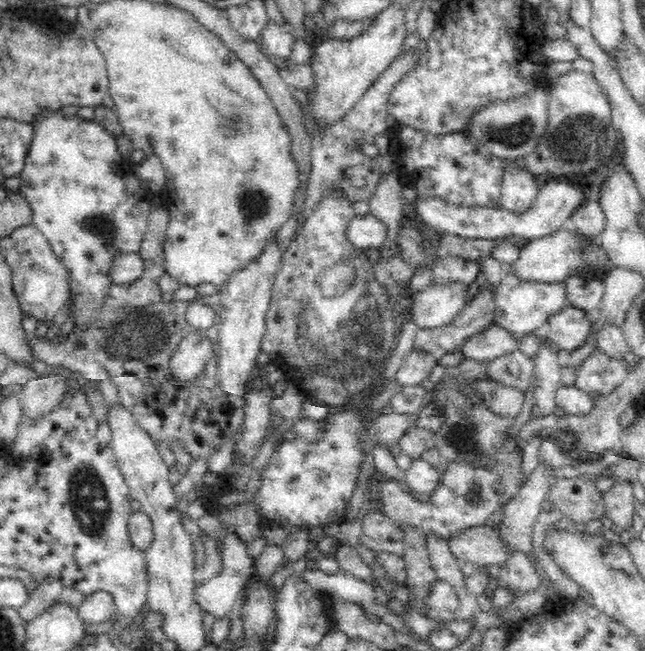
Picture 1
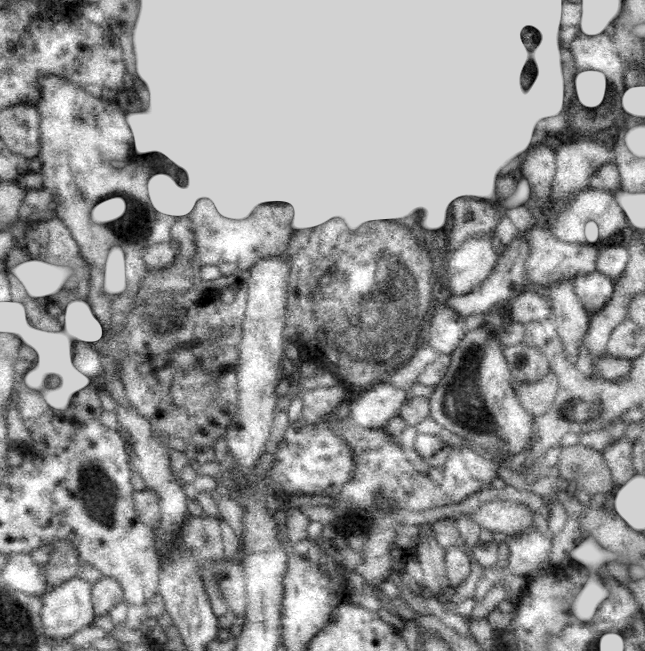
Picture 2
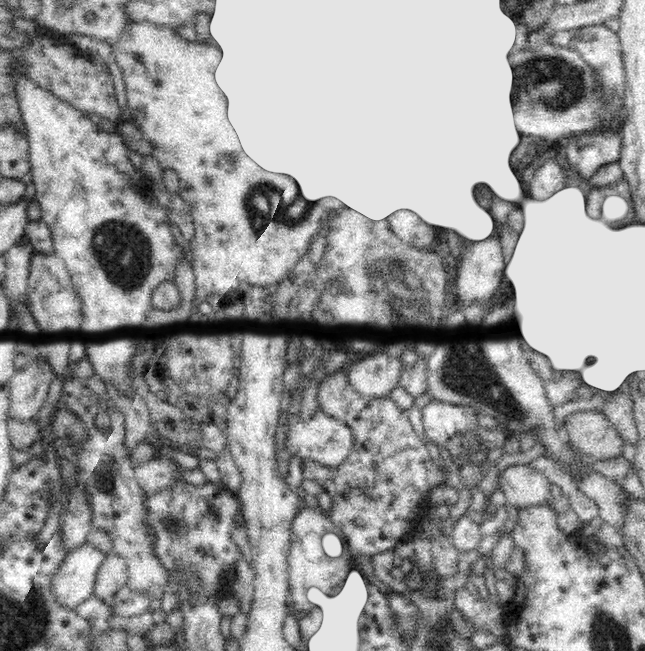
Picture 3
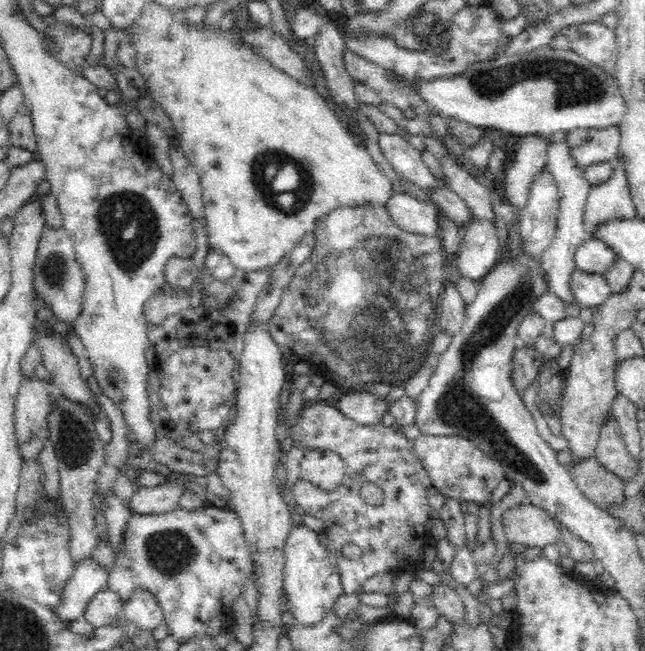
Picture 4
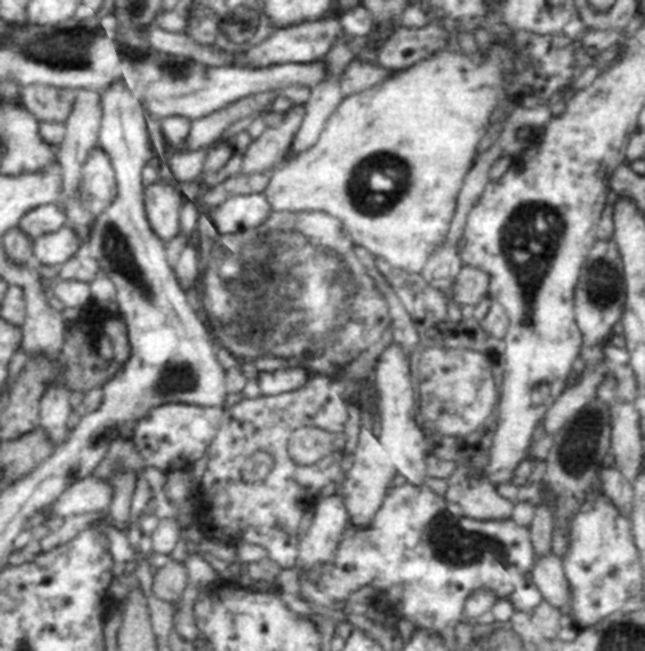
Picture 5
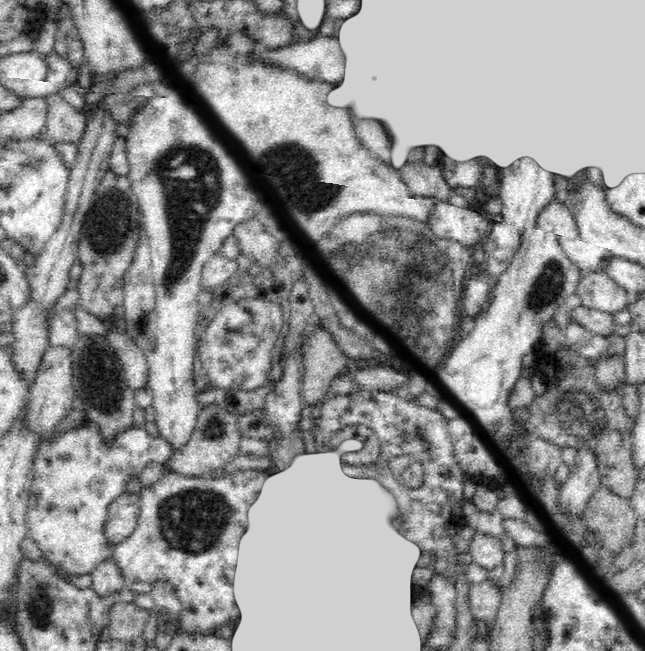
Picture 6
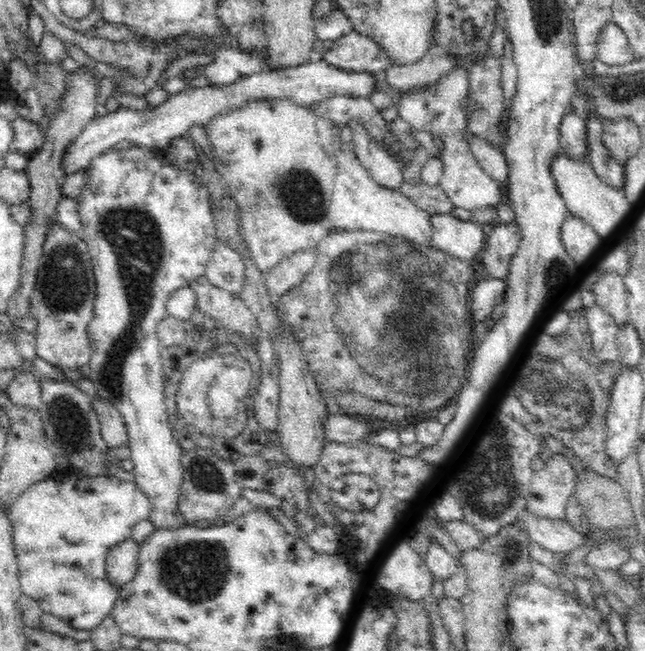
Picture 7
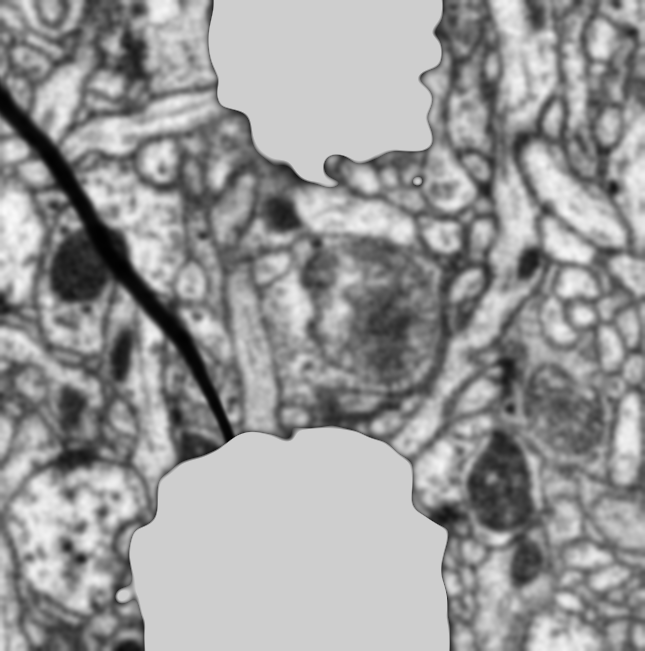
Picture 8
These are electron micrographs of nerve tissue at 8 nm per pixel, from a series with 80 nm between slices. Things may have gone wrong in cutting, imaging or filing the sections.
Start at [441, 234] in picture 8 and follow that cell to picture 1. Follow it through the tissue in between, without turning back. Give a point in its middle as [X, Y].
[363, 232]

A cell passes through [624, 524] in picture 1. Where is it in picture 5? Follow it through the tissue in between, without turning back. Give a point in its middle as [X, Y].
[63, 357]

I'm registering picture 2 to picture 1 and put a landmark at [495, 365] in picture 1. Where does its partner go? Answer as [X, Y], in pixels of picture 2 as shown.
[522, 331]

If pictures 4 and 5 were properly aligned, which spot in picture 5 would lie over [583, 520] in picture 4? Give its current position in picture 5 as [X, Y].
[48, 482]

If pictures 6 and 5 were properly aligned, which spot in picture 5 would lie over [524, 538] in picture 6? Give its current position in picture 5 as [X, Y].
[133, 523]

